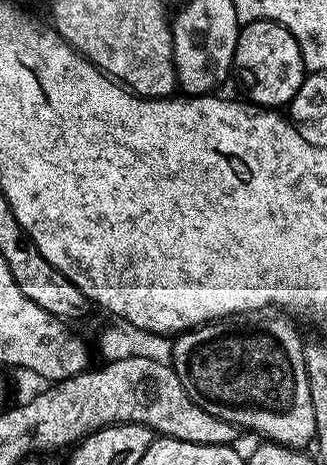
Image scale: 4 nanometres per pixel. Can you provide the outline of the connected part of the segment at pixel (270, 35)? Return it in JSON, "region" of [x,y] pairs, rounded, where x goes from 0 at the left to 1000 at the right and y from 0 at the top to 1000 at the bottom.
{"region":[[[813,41],[780,43],[737,58],[713,148],[755,202],[755,217],[823,237],[878,230],[942,161],[911,86],[881,60]]]}

